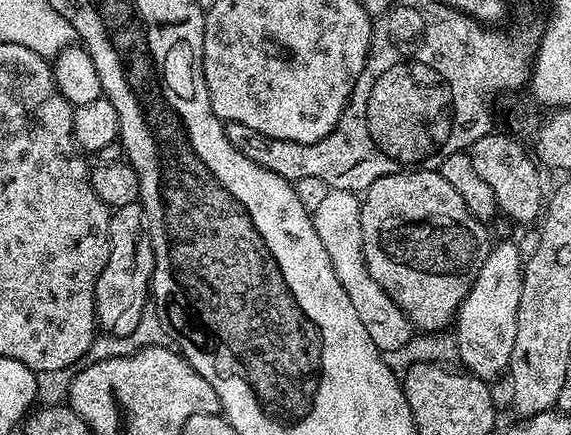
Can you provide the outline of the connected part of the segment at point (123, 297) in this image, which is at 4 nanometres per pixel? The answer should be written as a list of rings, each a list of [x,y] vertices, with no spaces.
[[[140,203],[112,209],[109,217],[109,257],[93,291],[97,327],[113,336],[130,335],[139,324],[142,310],[151,296],[153,245],[149,243]]]

